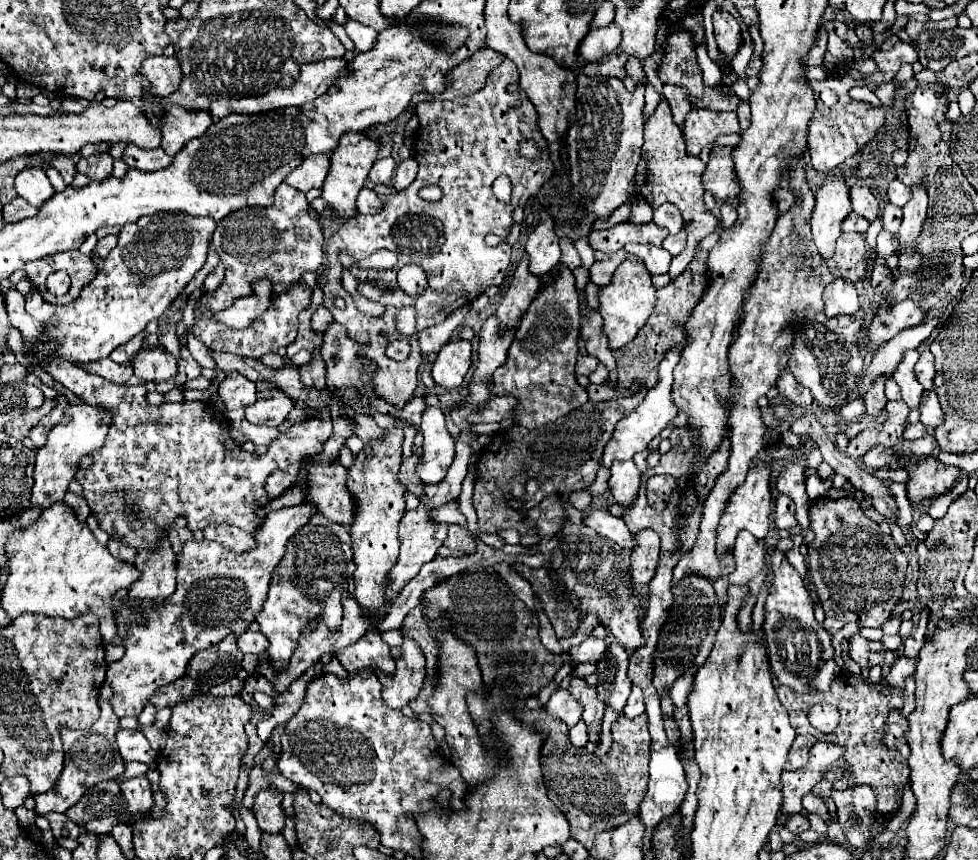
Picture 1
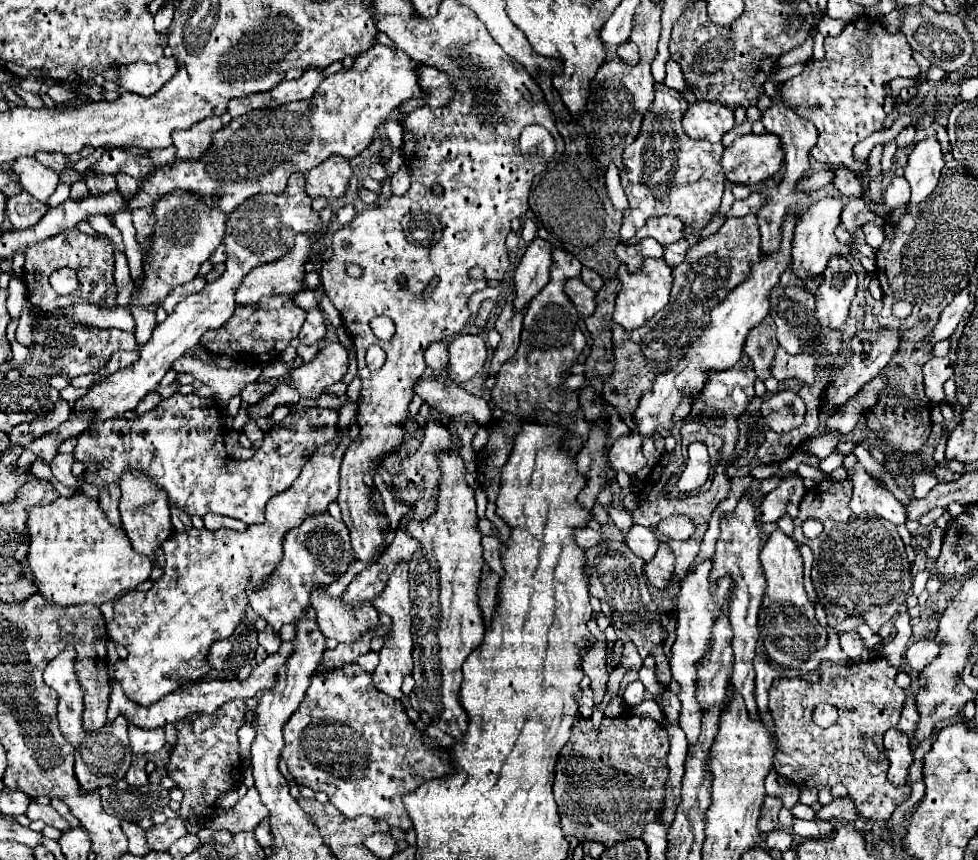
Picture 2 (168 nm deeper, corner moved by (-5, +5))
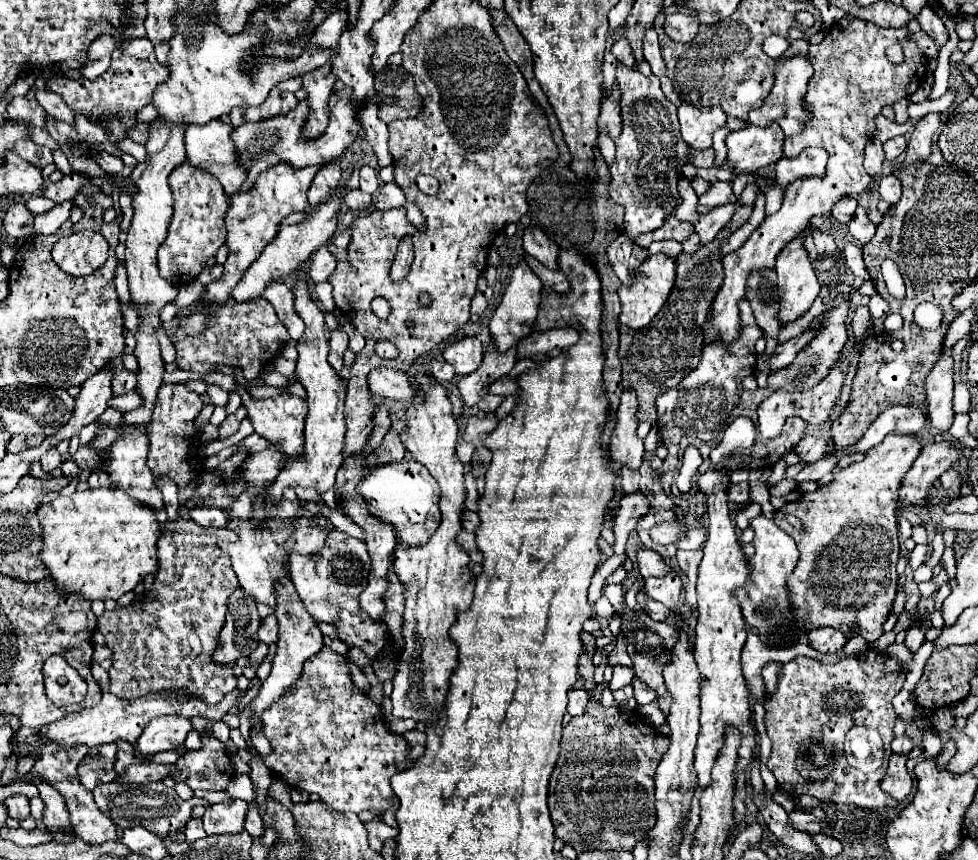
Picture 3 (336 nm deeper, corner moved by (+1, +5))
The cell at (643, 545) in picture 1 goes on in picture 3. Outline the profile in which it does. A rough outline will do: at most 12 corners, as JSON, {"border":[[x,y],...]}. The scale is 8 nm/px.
{"border":[[672,571],[650,577],[644,585],[650,599],[670,611],[678,607],[682,581]]}

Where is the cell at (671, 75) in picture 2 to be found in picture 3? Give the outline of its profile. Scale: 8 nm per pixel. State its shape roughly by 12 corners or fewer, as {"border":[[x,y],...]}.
{"border":[[646,29],[642,41],[644,59],[654,75],[664,75],[664,59],[660,55],[658,35]]}

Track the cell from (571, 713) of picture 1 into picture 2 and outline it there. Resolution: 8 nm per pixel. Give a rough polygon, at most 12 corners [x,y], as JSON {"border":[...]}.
{"border":[[582,690],[578,712],[590,718],[594,709],[592,690]]}

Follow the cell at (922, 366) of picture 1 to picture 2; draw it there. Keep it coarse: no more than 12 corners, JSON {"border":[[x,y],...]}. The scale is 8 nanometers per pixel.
{"border":[[932,357],[924,369],[924,391],[944,403],[942,385],[952,377],[948,357]]}

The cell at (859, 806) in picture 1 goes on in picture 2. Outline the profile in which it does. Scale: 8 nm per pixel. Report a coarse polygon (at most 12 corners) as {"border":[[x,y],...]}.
{"border":[[846,795],[824,805],[818,819],[846,819],[860,817],[852,799]]}

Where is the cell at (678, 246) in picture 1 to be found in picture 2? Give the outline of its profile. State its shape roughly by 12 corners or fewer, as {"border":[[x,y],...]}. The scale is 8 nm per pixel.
{"border":[[676,241],[664,247],[664,261],[676,267],[684,261],[688,241]]}

